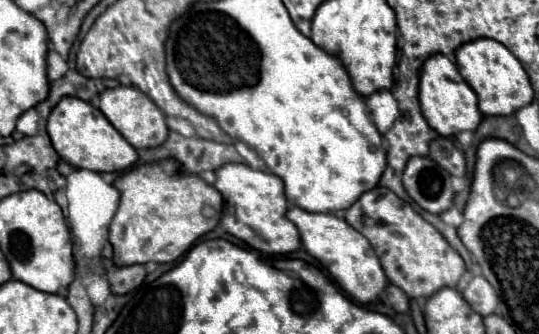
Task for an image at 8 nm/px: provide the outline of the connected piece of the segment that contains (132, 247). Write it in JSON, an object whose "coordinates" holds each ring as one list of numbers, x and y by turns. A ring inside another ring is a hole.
{"coordinates":[[173,158,159,160,153,164,139,164,131,168,129,172,121,174,113,182,113,186,121,194,117,216,113,218,113,224,109,226,109,242,113,244,113,252,115,252,113,262,117,266,147,264,147,262,175,262,193,246,195,240,211,232,221,218,223,198,217,192,217,188,207,184,199,174,183,172,181,164]]}

